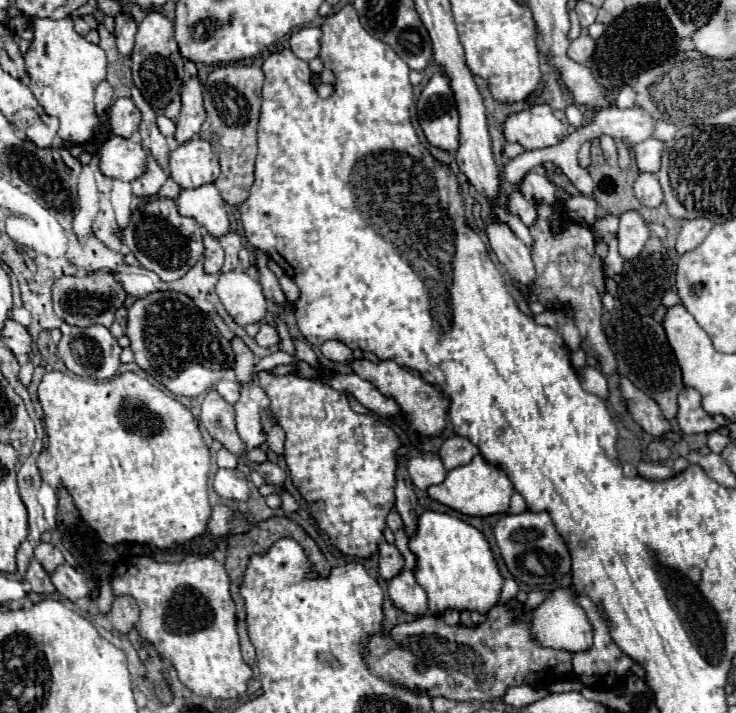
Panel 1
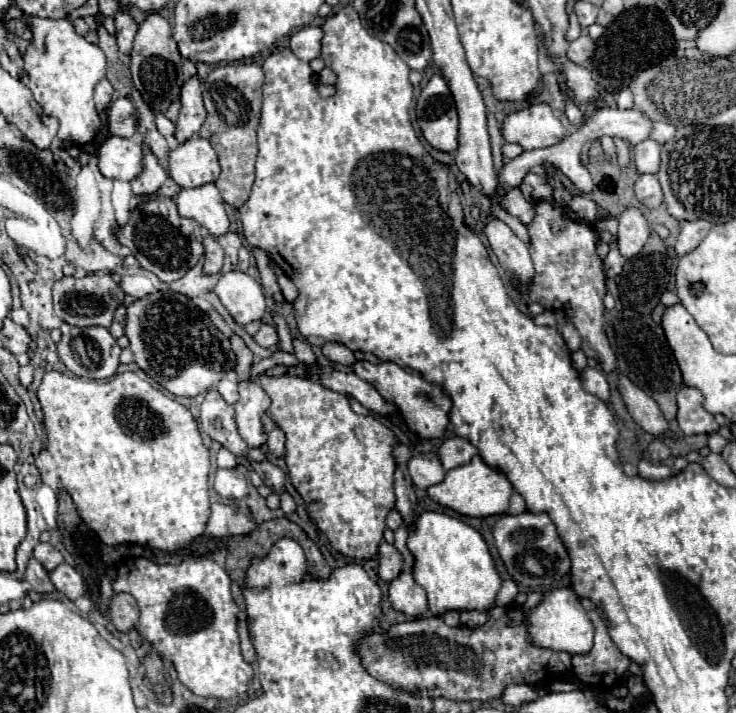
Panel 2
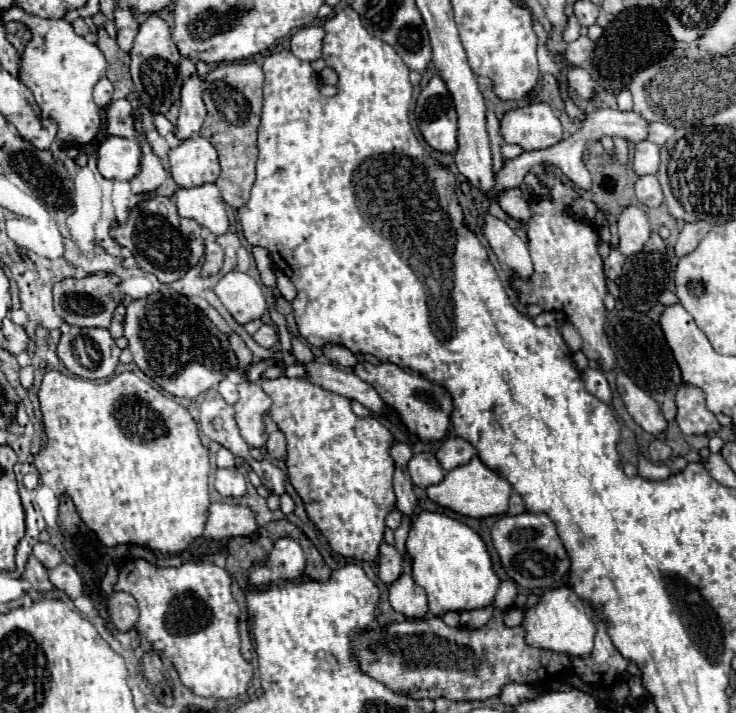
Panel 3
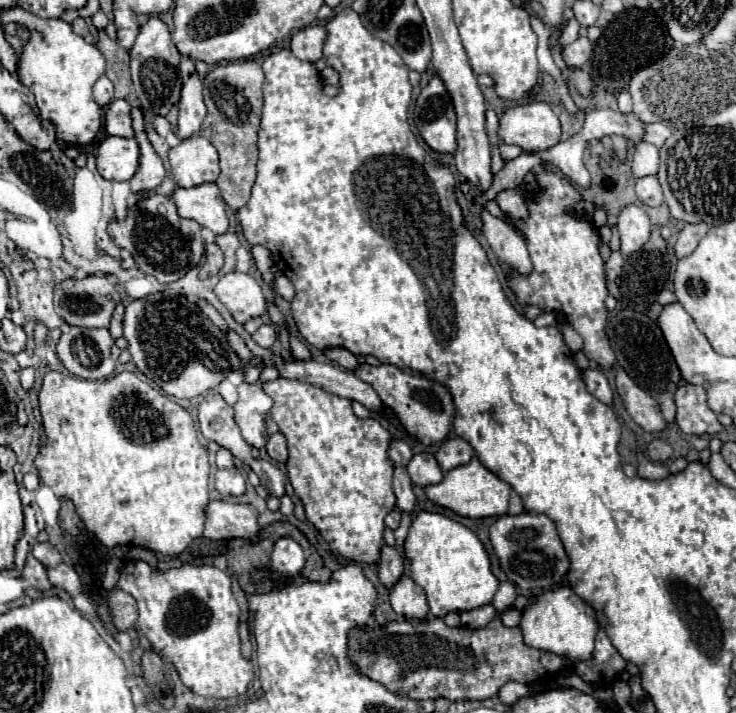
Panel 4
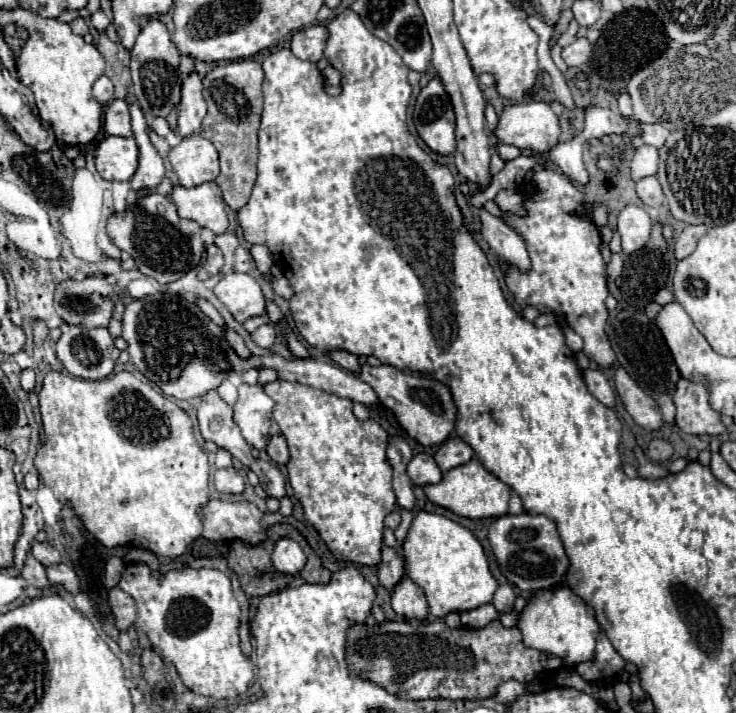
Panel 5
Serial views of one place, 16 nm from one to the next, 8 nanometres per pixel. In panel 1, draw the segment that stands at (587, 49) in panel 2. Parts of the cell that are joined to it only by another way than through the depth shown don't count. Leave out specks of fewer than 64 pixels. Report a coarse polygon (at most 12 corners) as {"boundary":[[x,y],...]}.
{"boundary":[[590,36],[572,40],[568,56],[584,64],[594,52],[594,40]]}

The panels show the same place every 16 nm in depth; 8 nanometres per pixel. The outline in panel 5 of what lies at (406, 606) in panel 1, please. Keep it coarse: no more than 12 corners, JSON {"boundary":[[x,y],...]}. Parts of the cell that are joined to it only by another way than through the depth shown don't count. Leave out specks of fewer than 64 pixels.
{"boundary":[[406,576],[392,592],[398,616],[426,622],[424,590]]}

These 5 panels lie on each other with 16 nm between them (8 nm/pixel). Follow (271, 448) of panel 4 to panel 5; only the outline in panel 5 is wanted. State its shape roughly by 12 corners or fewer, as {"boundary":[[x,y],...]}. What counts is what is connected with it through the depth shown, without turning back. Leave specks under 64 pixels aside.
{"boundary":[[272,436],[266,448],[270,460],[286,466],[290,460],[284,436]]}

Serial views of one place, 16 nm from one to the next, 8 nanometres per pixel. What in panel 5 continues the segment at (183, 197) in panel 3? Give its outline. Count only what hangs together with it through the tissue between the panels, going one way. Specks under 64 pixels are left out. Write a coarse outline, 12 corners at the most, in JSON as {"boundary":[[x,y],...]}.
{"boundary":[[216,182],[170,192],[178,216],[214,234],[228,228]]}

